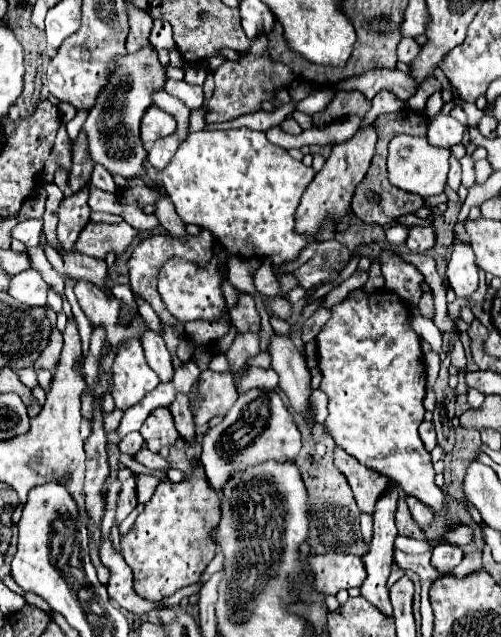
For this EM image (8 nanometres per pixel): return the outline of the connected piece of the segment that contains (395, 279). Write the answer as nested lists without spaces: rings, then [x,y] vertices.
[[[388,249],[380,253],[380,263],[382,275],[386,277],[386,289],[400,295],[400,299],[410,307],[416,307],[422,297],[420,289],[420,283],[424,281],[422,273],[412,263],[404,261],[400,255]]]

